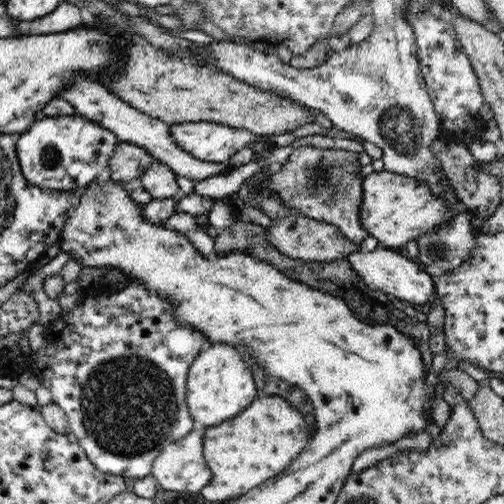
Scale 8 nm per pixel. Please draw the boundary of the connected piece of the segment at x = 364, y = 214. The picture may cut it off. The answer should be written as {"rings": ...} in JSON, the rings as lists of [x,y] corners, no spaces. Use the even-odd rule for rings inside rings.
{"rings":[[[372,170],[361,180],[361,196],[360,227],[370,237],[384,243],[386,248],[407,245],[420,234],[434,231],[436,226],[444,226],[452,218],[444,201],[434,199],[427,184],[401,174]]]}

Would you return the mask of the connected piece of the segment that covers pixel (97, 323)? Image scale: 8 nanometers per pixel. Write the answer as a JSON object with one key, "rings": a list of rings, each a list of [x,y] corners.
{"rings":[[[136,278],[126,282],[123,288],[113,290],[108,290],[103,281],[100,281],[95,285],[81,289],[76,303],[69,310],[62,311],[58,318],[51,322],[46,328],[46,335],[45,343],[37,349],[35,354],[34,371],[41,385],[50,390],[53,402],[65,412],[71,432],[76,435],[79,445],[96,470],[124,479],[144,478],[144,476],[151,474],[152,463],[165,446],[184,438],[199,428],[186,402],[186,382],[188,372],[190,372],[190,364],[194,362],[195,358],[198,358],[198,354],[210,344],[210,341],[206,334],[193,328],[192,325],[184,323],[180,317],[174,315],[174,303],[170,297],[162,297],[160,293],[148,290],[146,283],[138,281]]]}

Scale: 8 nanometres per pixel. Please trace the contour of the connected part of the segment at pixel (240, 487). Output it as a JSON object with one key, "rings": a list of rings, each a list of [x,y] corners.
{"rings":[[[256,398],[248,408],[245,408],[238,416],[225,420],[220,424],[202,429],[202,454],[207,467],[212,473],[212,479],[201,488],[202,496],[206,500],[234,500],[249,490],[260,486],[264,480],[284,472],[290,463],[298,458],[298,455],[306,448],[311,440],[312,425],[302,420],[302,414],[288,404],[286,400],[278,398]]]}

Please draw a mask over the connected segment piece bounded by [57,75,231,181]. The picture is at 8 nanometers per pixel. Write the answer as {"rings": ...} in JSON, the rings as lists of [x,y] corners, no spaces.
{"rings":[[[72,75],[71,78],[73,79],[69,83],[57,90],[57,98],[68,101],[74,107],[76,114],[85,116],[98,123],[102,128],[113,132],[120,143],[126,142],[134,146],[141,146],[154,160],[168,165],[176,174],[182,174],[193,181],[202,180],[224,171],[231,171],[228,163],[198,160],[191,154],[180,150],[172,140],[168,124],[128,106],[106,90],[100,82],[92,81],[82,75]]]}

